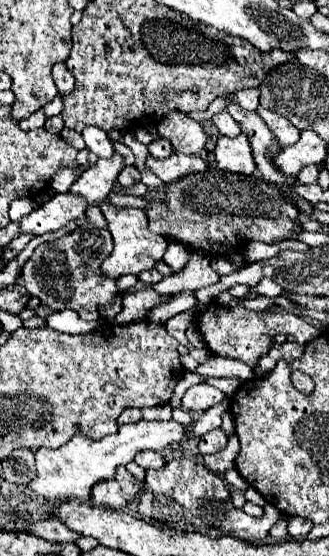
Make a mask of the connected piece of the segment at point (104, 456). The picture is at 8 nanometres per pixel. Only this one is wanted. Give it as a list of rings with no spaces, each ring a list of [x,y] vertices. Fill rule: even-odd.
[[[139,421],[131,425],[119,427],[117,433],[107,435],[103,439],[91,439],[87,435],[73,435],[59,449],[37,449],[35,451],[35,467],[37,477],[29,483],[29,487],[45,497],[47,501],[71,501],[79,499],[87,503],[91,499],[91,489],[99,481],[109,481],[115,477],[115,469],[119,465],[127,465],[139,451],[161,451],[173,441],[187,439],[187,431],[183,425],[175,421]]]

